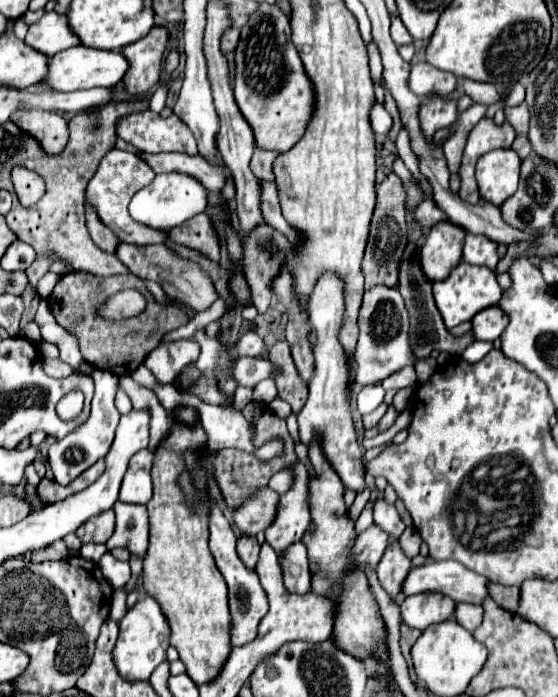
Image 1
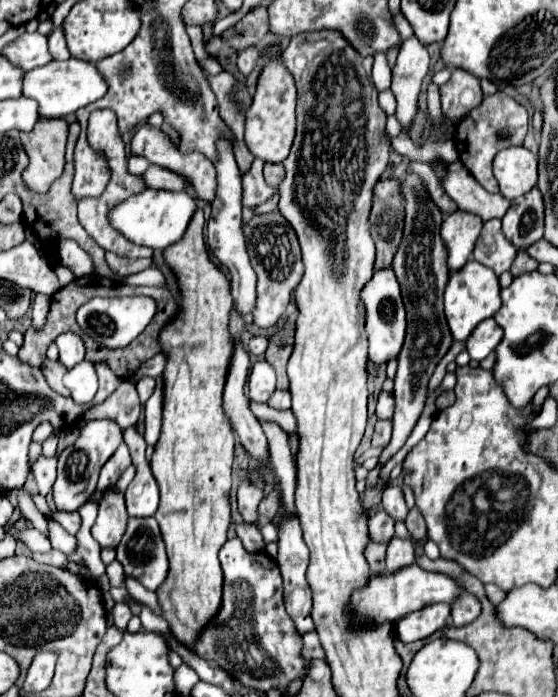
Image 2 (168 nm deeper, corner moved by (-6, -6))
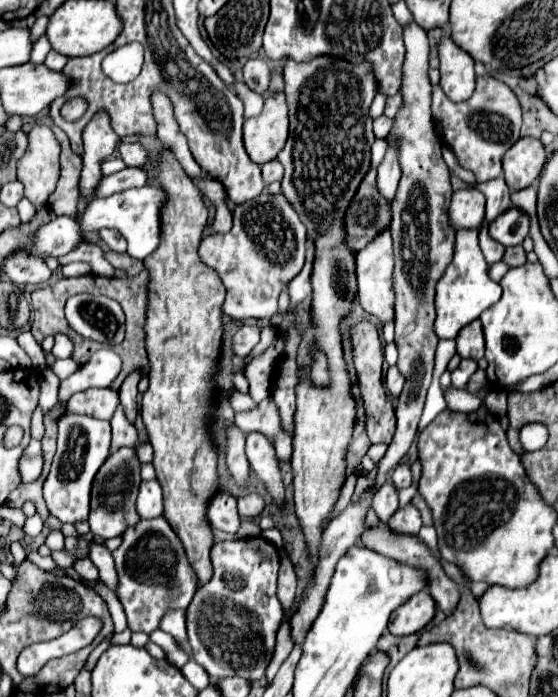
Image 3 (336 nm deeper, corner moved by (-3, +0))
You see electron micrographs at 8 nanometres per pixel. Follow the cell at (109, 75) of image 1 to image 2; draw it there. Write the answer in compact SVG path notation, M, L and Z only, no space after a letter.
M69 58L69 60L53 60L43 68L35 68L25 74L23 82L23 96L37 100L39 114L43 118L59 118L77 112L79 108L99 100L107 92L107 80L97 70L95 64Z

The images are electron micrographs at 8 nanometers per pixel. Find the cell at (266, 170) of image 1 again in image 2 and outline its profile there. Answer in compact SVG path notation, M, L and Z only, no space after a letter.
M265 164L263 174L265 174L265 180L267 180L273 188L277 188L279 182L283 180L283 176L285 176L285 170L283 170L281 164Z

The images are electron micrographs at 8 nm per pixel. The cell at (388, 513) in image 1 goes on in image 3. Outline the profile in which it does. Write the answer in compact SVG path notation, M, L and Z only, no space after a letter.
M408 464L396 466L396 470L392 472L392 482L394 482L396 490L408 488L408 486L412 484L412 472L410 472L410 466L408 466Z

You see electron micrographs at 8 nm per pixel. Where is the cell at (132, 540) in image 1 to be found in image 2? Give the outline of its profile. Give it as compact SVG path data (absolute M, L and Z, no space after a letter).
M129 518L123 540L117 546L117 560L123 564L125 574L139 578L145 588L155 592L163 584L167 576L167 554L155 518Z

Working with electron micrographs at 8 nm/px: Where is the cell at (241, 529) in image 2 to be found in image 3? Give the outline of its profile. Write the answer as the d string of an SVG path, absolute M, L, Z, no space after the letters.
M218 490L212 500L208 502L208 522L212 528L218 528L222 532L234 534L240 528L240 516L236 510L236 498L224 494L222 490Z

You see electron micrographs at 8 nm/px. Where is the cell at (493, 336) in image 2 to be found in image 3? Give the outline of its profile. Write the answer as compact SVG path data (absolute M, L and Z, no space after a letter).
M478 320L472 322L472 326L460 330L460 334L456 336L456 352L462 358L472 360L480 360L484 356L484 334Z

